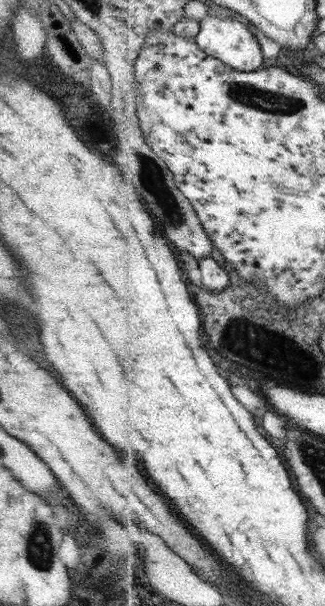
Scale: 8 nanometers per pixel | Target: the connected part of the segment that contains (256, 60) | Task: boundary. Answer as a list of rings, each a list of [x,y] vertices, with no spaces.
[[[207,16],[196,40],[210,55],[241,72],[255,72],[266,63],[264,51],[250,27],[236,19]]]

